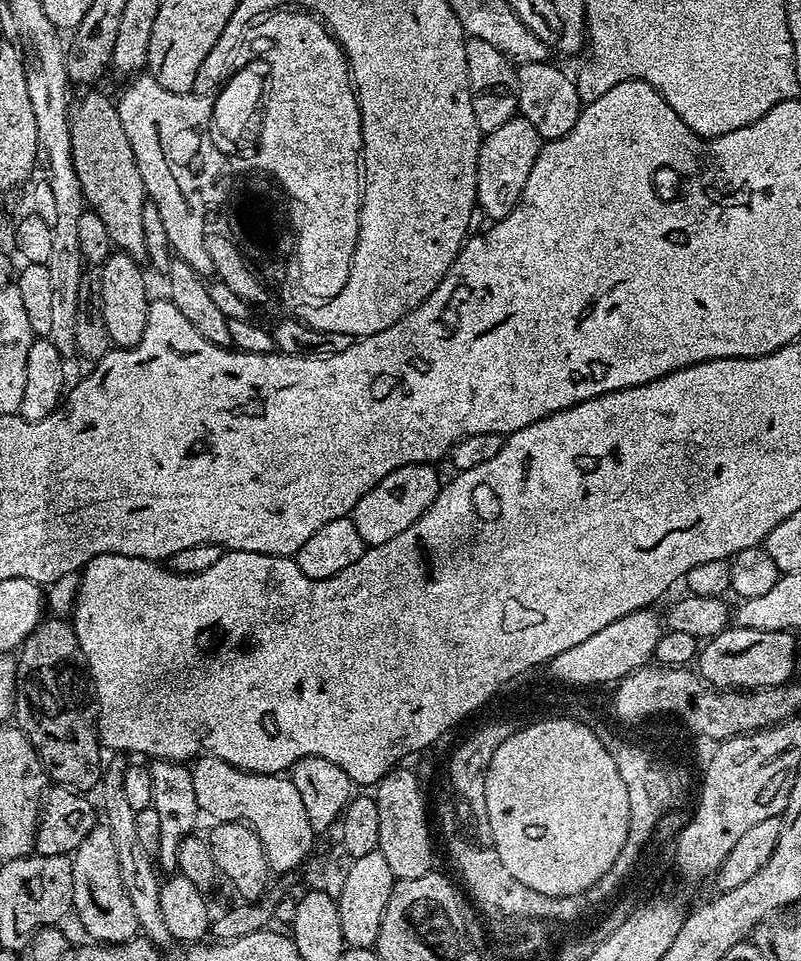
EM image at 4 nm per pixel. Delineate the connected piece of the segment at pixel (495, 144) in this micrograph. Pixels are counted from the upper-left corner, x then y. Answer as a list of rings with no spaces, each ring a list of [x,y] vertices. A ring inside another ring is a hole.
[[[519,114],[502,122],[498,130],[487,133],[481,139],[476,171],[476,202],[489,221],[506,218],[506,214],[518,206],[526,178],[530,178],[530,170],[534,170],[541,147],[538,130],[534,130],[534,126],[530,126],[530,122],[526,122],[526,118]]]

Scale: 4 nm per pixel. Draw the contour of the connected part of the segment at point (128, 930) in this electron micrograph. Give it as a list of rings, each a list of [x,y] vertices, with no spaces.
[[[97,823],[96,828],[82,838],[82,846],[78,846],[71,857],[74,874],[72,907],[74,916],[88,931],[87,939],[98,944],[121,944],[136,937],[140,923],[134,914],[134,906],[130,906],[130,898],[126,898],[122,870],[118,868],[118,849],[114,846],[114,834],[110,834],[108,825]]]

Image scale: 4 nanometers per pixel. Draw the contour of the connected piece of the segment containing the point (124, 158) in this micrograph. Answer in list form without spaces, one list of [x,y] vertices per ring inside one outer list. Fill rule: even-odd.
[[[88,90],[80,101],[70,108],[70,144],[74,158],[74,170],[78,170],[78,182],[84,191],[87,207],[102,218],[106,226],[106,234],[110,234],[113,245],[121,252],[127,252],[135,260],[143,261],[146,257],[146,237],[142,234],[142,210],[146,193],[142,174],[138,174],[138,166],[134,158],[134,150],[130,150],[130,138],[126,138],[126,130],[122,130],[122,122],[118,118],[115,103],[107,100],[100,92]]]

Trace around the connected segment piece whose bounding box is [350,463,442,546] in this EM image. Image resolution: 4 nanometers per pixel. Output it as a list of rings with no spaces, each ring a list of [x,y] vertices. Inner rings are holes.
[[[431,463],[407,464],[382,478],[366,495],[361,498],[350,513],[354,526],[358,526],[358,534],[365,545],[385,544],[390,542],[406,526],[418,522],[425,510],[438,498],[442,487],[442,479],[435,472]]]

